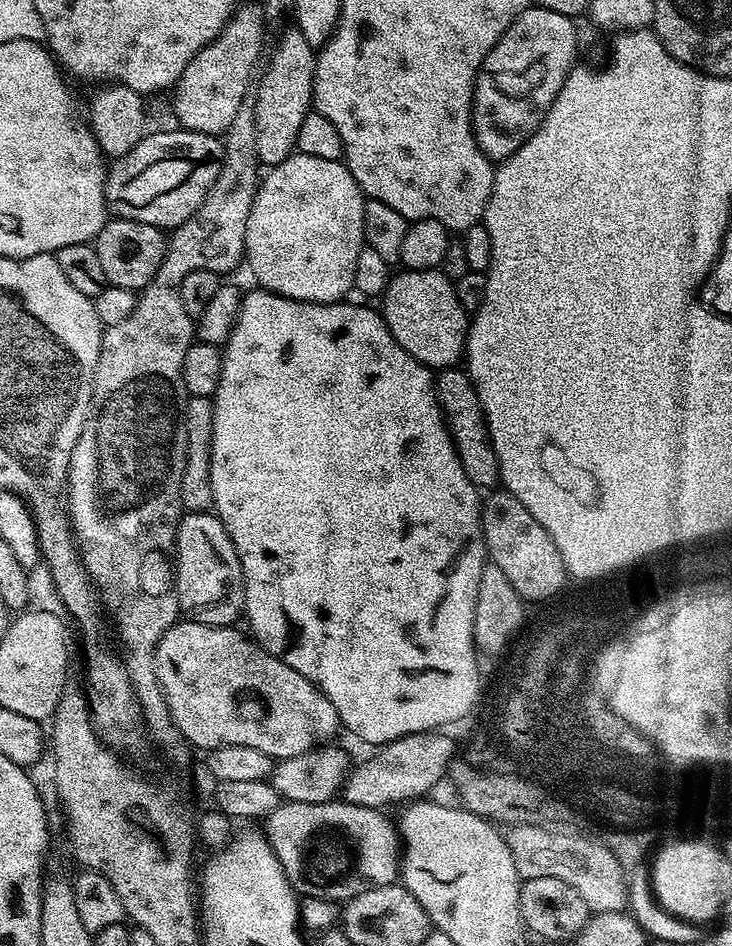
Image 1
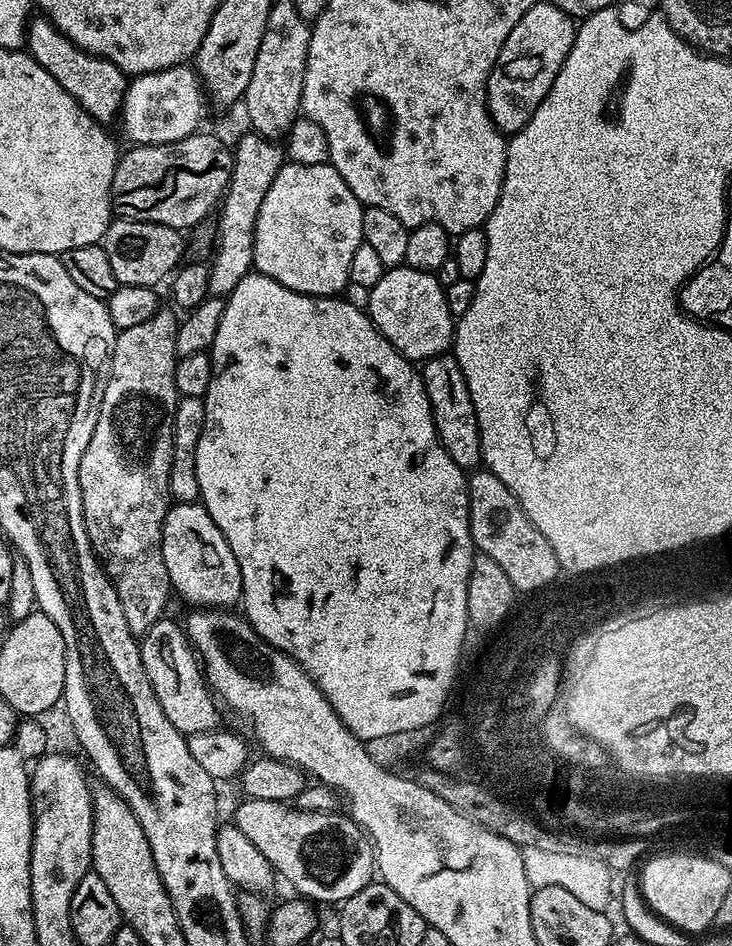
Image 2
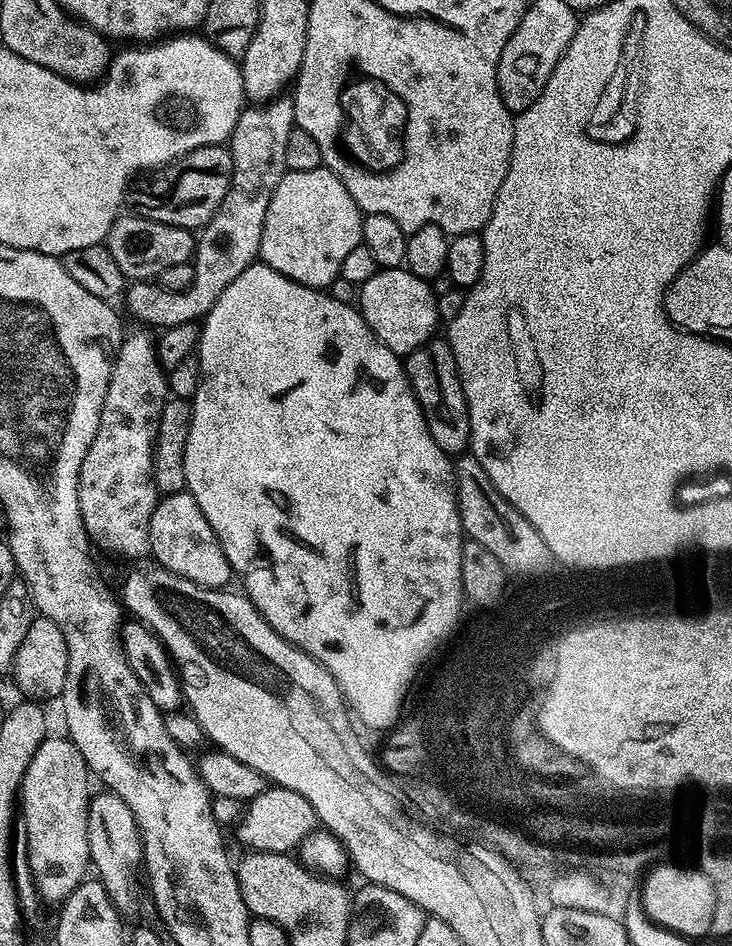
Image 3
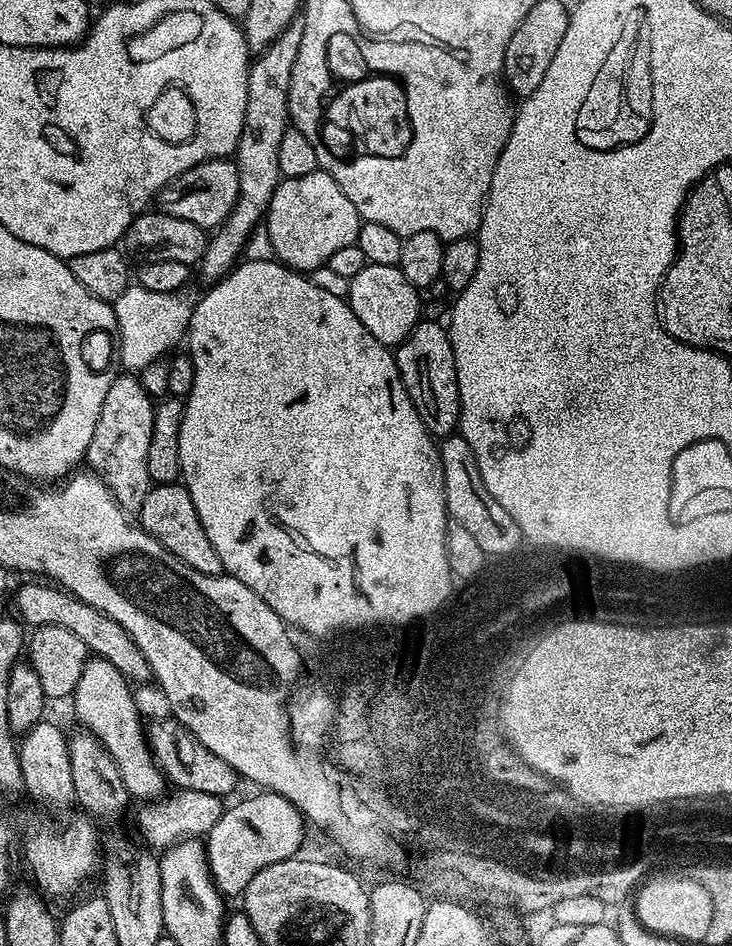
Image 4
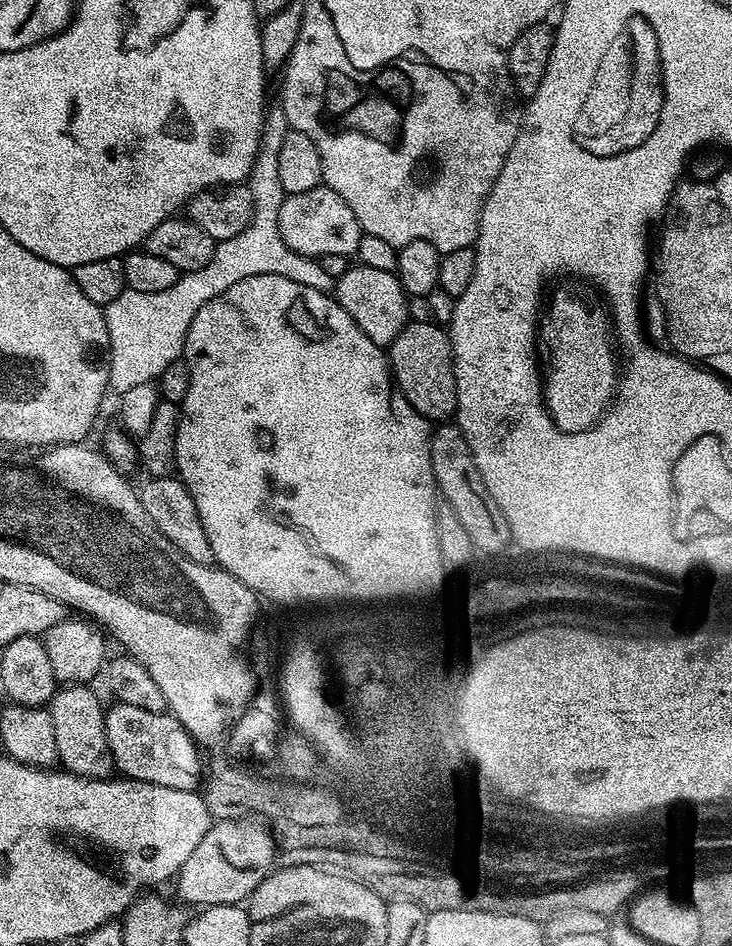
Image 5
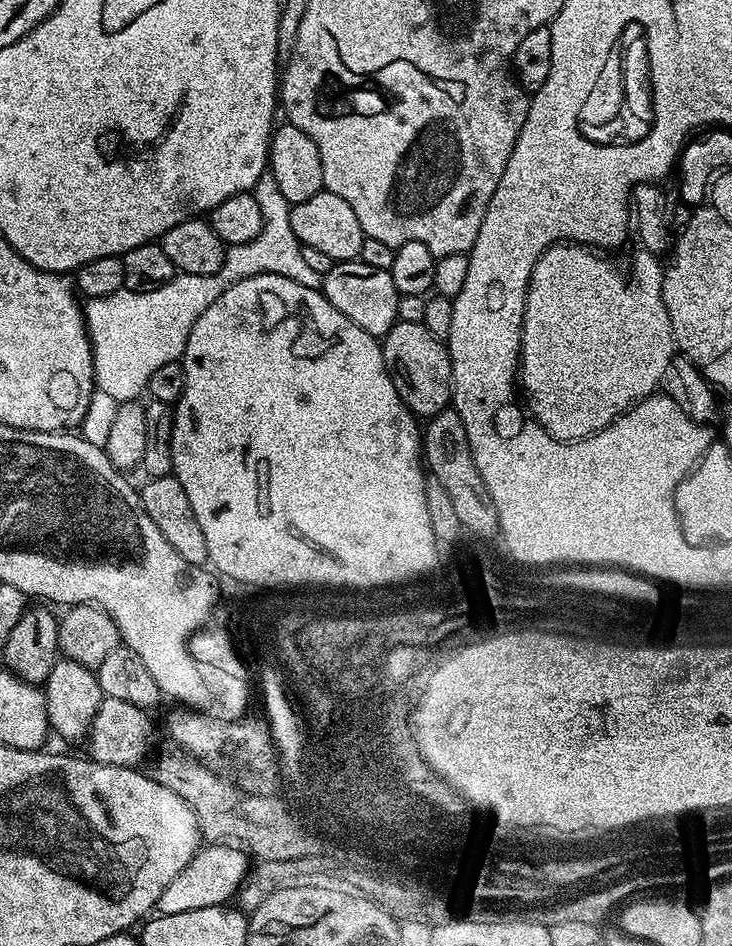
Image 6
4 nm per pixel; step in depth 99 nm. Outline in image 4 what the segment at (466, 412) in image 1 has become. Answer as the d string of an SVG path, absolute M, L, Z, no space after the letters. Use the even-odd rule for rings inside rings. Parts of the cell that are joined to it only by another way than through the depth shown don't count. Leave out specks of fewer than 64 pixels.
M421 319L414 331L395 349L394 355L402 382L426 430L436 438L453 435L460 422L460 395L454 350L447 327L444 324Z

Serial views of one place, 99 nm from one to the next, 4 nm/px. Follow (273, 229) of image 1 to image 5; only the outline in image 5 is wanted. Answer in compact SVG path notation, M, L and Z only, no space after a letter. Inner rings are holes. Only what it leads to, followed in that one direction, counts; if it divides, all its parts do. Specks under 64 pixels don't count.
M327 186L293 196L285 195L282 208L278 210L278 230L290 250L313 258L328 254L355 257L362 235L354 210L350 210L350 206L346 206L346 202L342 202L342 198Z

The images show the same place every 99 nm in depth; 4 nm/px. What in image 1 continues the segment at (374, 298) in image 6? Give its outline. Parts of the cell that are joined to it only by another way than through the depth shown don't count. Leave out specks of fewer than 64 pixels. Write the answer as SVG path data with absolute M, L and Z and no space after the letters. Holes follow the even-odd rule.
M400 270L393 275L385 286L382 295L384 308L382 315L388 324L390 334L418 362L427 364L433 370L451 368L461 363L464 354L464 344L468 340L468 326L470 314L458 302L456 285L444 275L443 271L433 270L431 272L409 272Z

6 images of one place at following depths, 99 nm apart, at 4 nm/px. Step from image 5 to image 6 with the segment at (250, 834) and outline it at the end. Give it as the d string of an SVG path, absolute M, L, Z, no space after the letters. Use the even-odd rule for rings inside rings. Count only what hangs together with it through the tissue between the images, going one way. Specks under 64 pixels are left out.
M222 842L197 849L194 858L162 892L155 909L159 915L182 914L205 906L225 905L237 895L250 868L247 855L239 848Z

